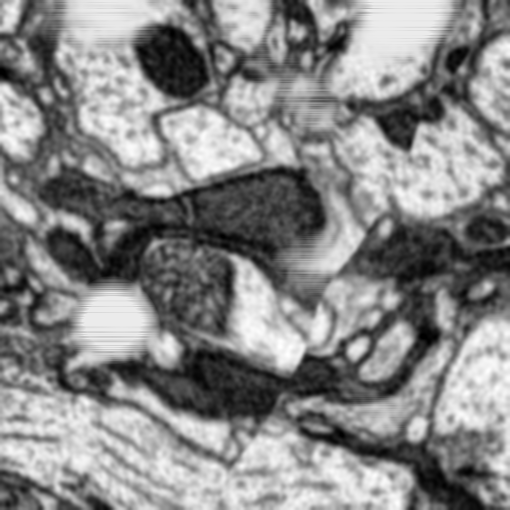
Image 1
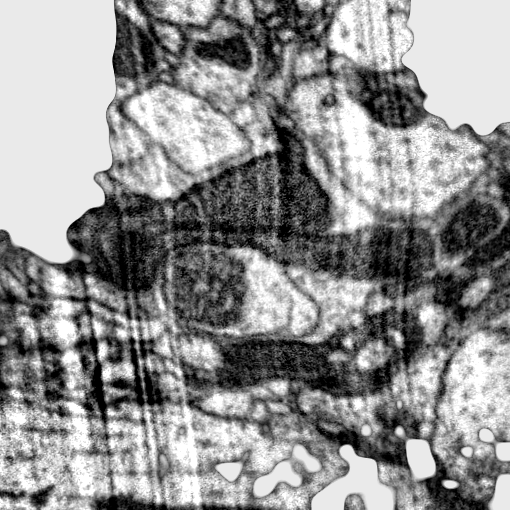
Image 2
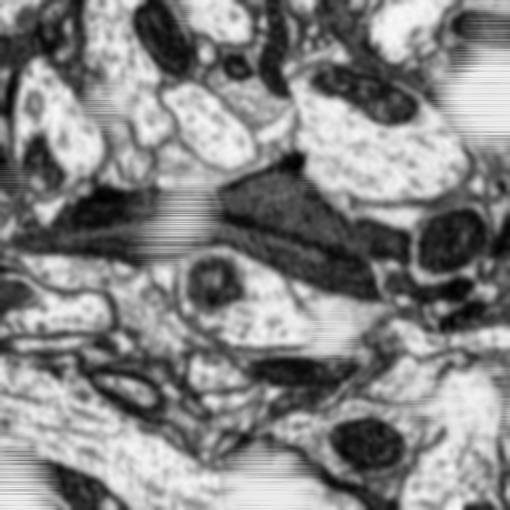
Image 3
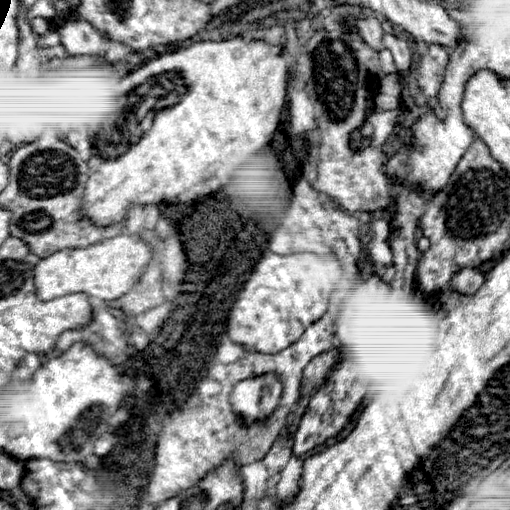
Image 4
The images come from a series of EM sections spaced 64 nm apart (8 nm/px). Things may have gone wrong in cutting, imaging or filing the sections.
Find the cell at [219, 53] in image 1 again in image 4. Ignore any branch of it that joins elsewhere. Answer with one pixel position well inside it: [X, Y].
[13, 249]

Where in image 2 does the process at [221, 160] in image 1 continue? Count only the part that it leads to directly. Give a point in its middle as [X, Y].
[196, 135]

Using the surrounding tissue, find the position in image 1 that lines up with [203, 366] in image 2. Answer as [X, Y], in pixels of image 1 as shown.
[174, 370]

